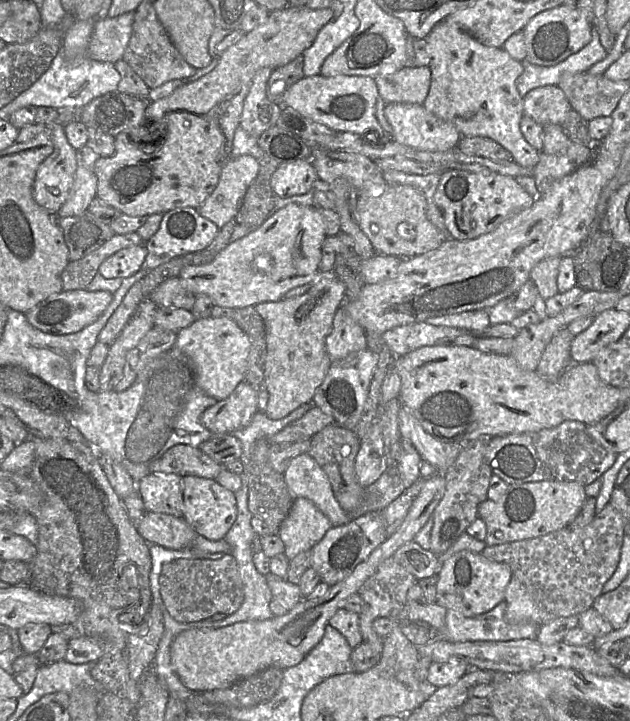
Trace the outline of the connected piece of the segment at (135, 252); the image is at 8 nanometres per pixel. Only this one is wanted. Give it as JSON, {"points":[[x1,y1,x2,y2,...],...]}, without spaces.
{"points":[[145,243,121,249,103,261,98,272,106,279,127,278,136,274,147,256]]}

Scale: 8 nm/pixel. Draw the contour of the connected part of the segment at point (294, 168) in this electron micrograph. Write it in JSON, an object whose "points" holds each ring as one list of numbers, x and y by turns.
{"points":[[311,160,280,164,271,177,271,188,281,198,303,195,319,180]]}

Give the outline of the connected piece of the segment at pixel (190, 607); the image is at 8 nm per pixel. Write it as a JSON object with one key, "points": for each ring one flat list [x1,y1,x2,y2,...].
{"points":[[224,554,220,559,176,559,162,566,159,577,160,594,169,614,178,622,197,622,214,614,231,615,244,600,244,589,235,557]]}

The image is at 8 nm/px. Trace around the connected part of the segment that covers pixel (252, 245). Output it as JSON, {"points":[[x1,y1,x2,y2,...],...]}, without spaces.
{"points":[[291,203,271,214,257,229,230,242,211,262,184,266,178,277,187,290,194,295,210,296,216,306,244,308,279,301,289,290,313,283,317,279,321,248,326,237,323,218,315,206]]}

